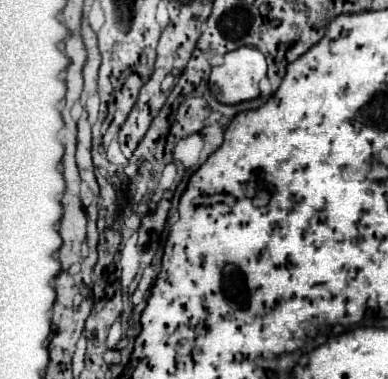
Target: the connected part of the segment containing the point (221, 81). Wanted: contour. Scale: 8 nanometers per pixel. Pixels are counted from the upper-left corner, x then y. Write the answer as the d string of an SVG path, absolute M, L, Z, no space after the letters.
M240 47L224 55L224 63L212 67L210 91L220 103L240 103L260 95L258 83L266 77L266 59L256 47Z

